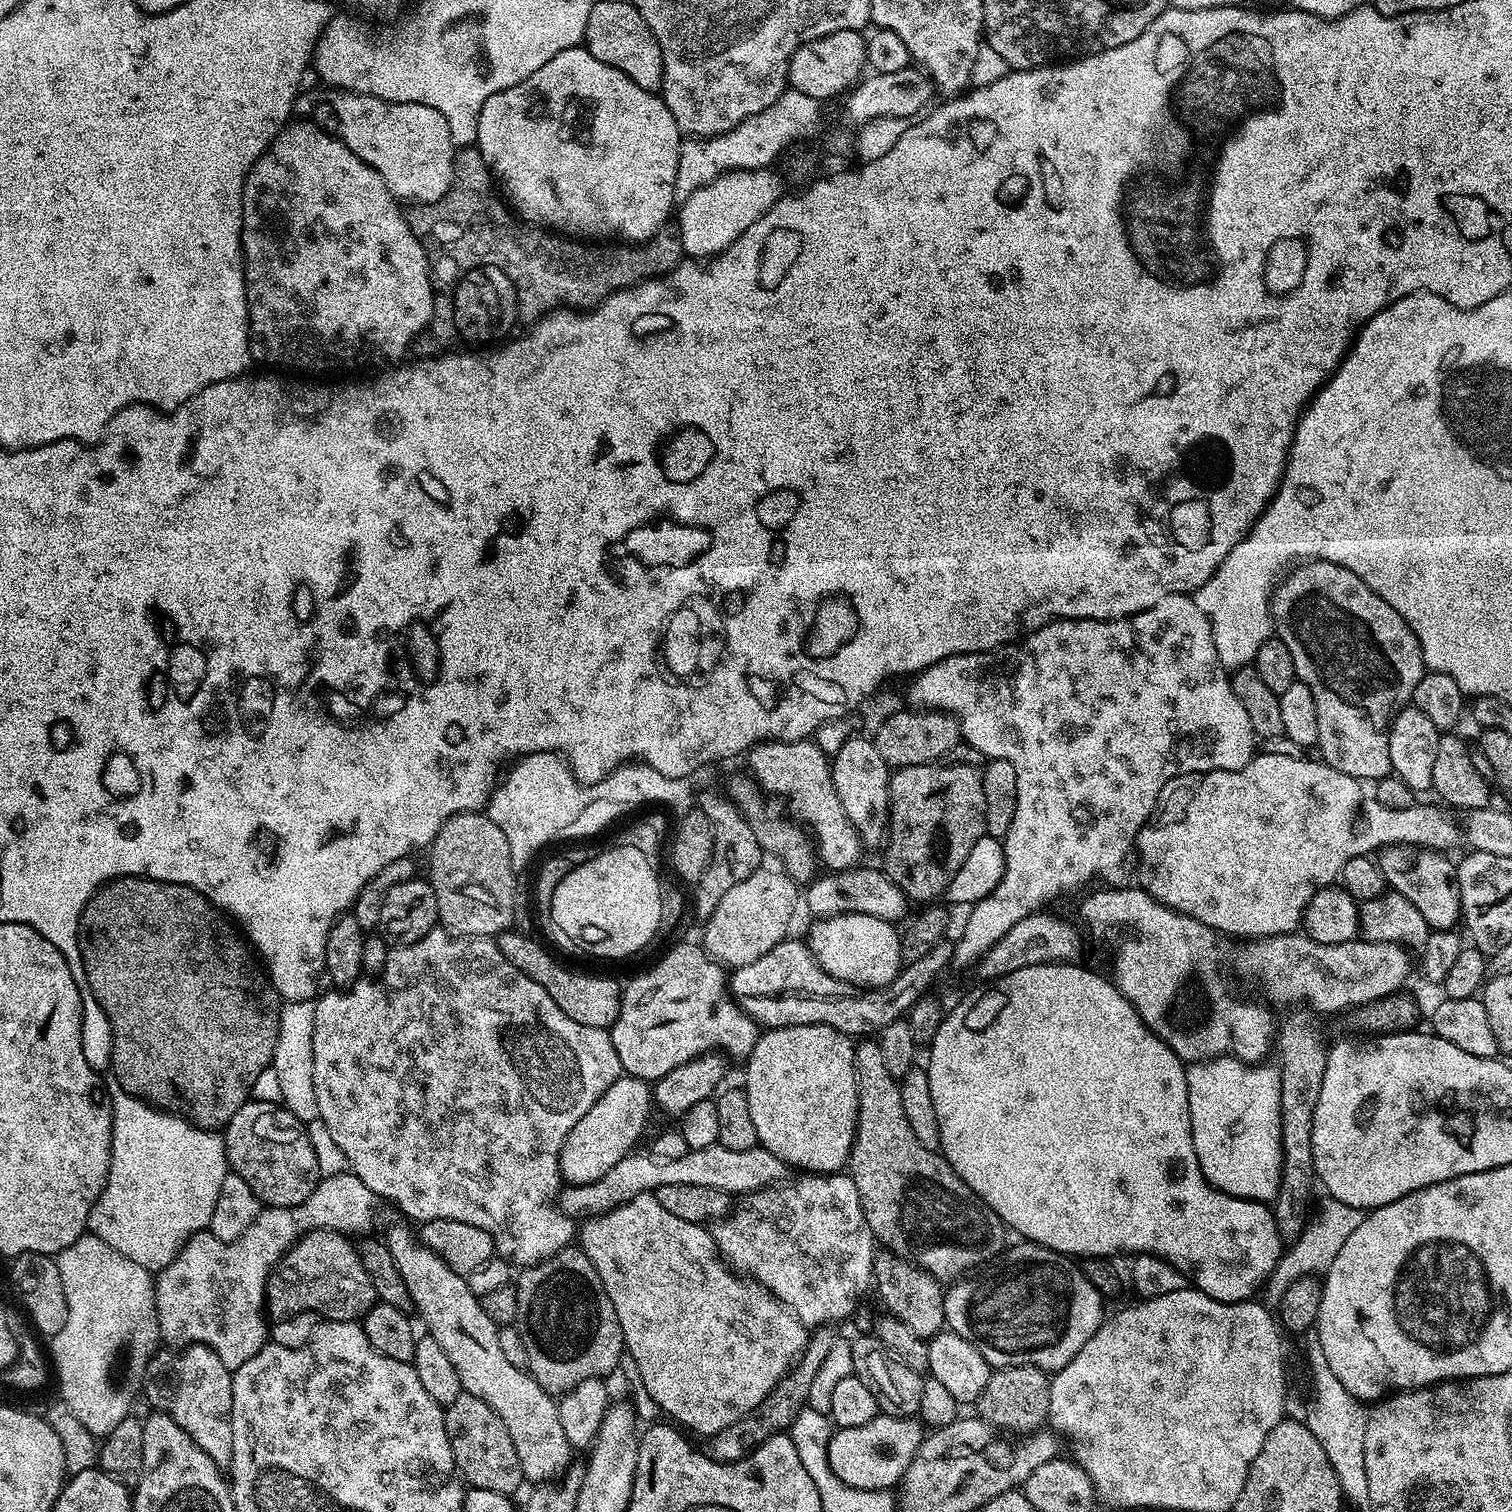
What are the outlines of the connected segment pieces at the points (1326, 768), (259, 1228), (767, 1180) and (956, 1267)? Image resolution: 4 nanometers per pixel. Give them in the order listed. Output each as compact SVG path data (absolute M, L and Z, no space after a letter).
M1264 752L1253 755L1242 770L1213 770L1199 777L1200 785L1185 800L1173 806L1173 816L1164 816L1160 821L1149 822L1136 836L1135 855L1140 855L1139 887L1155 898L1159 904L1165 904L1175 912L1186 914L1198 922L1202 922L1217 934L1228 936L1244 936L1248 940L1261 940L1263 936L1287 936L1301 927L1304 911L1315 894L1328 885L1335 885L1343 873L1346 862L1359 856L1367 856L1385 848L1387 844L1410 844L1417 848L1433 850L1452 850L1462 840L1461 821L1455 820L1447 807L1436 804L1418 802L1414 806L1406 806L1406 810L1389 810L1376 800L1375 795L1364 793L1365 785L1350 774L1342 774L1330 765L1316 760L1303 760L1300 756L1287 756L1284 752Z
M345 1171L333 1176L325 1176L317 1184L316 1189L302 1202L293 1208L261 1207L260 1212L246 1226L246 1230L234 1242L222 1242L214 1238L214 1234L207 1230L195 1232L182 1246L182 1250L155 1277L156 1290L156 1319L155 1327L158 1336L165 1345L172 1348L183 1348L190 1344L201 1344L218 1354L222 1358L222 1366L230 1370L238 1369L242 1362L250 1362L254 1354L264 1349L270 1340L270 1324L266 1319L266 1305L264 1295L268 1289L270 1274L276 1271L276 1263L288 1253L296 1241L300 1240L307 1232L315 1228L329 1228L335 1232L353 1234L362 1232L368 1234L373 1230L372 1223L376 1220L376 1204L378 1197L351 1171Z
M718 1142L714 1146L706 1146L706 1150L689 1150L682 1158L660 1158L653 1156L651 1151L640 1151L633 1151L631 1156L622 1158L610 1174L594 1182L565 1187L560 1196L561 1210L568 1216L587 1218L609 1212L635 1196L655 1193L658 1186L714 1186L714 1190L729 1194L747 1194L779 1185L785 1179L786 1165L759 1146L750 1150L726 1150L726 1146Z
M861 1039L855 1045L855 1050L858 1118L847 1167L854 1186L858 1186L858 1198L862 1198L862 1214L866 1214L866 1222L873 1237L887 1251L918 1265L941 1282L955 1282L965 1274L995 1261L1006 1248L1006 1225L1000 1221L998 1214L994 1214L994 1210L990 1210L990 1206L976 1197L970 1186L962 1182L962 1178L958 1178L958 1174L954 1174L939 1151L926 1150L926 1146L922 1146L922 1142L914 1138L914 1130L910 1130L910 1122L906 1122L906 1114L902 1111L899 1083L892 1077L890 1070L886 1070L886 1058L882 1058L879 1039Z

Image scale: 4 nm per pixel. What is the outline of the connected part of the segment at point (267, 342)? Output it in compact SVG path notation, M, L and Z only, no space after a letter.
M305 122L305 124L289 123L272 141L272 145L261 154L254 162L254 166L250 170L250 174L244 183L244 197L242 198L242 218L244 225L240 231L240 251L244 254L244 285L246 286L246 294L248 295L248 350L252 354L253 361L260 364L273 364L276 368L293 368L296 372L352 372L355 368L376 368L372 370L380 370L385 366L395 366L405 359L404 356L408 350L415 345L417 337L421 332L429 327L428 323L434 315L434 295L432 287L432 274L429 269L428 254L424 251L424 247L420 245L420 239L412 232L412 228L408 225L408 217L402 211L401 205L395 196L385 184L382 178L368 165L358 158L358 154L354 154L354 150L350 150L344 141L337 138L333 133L323 132L318 125Z

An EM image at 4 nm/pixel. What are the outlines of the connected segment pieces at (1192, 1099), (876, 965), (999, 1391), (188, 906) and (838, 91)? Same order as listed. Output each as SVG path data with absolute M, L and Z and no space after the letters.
M1217 1056L1214 1060L1206 1060L1191 1065L1188 1073L1188 1105L1190 1106L1190 1130L1194 1138L1194 1154L1198 1154L1198 1166L1202 1174L1208 1179L1208 1183L1220 1191L1237 1196L1243 1200L1259 1200L1261 1202L1275 1201L1280 1189L1282 1178L1282 1142L1280 1141L1280 1103L1282 1102L1282 1090L1280 1089L1280 1069L1264 1068L1265 1066L1253 1066L1236 1059L1235 1056Z
M842 914L841 916L825 916L815 921L816 925L806 935L808 948L814 958L834 978L842 982L850 982L859 988L884 988L900 973L902 957L900 954L901 933L897 925L890 920L874 918L870 914Z
M1034 1366L997 1368L986 1382L979 1400L974 1405L979 1419L987 1420L993 1428L1008 1434L1039 1432L1048 1424L1050 1410L1050 1376Z
M117 876L107 884L101 884L95 894L89 898L87 906L80 915L80 929L78 930L80 961L86 970L86 982L90 982L92 999L98 1002L102 1010L106 1010L106 1018L110 1018L112 1027L111 1075L131 1096L144 1100L153 1108L170 1112L174 1116L182 1116L188 1123L197 1124L200 1128L209 1130L223 1129L230 1122L230 1118L238 1114L240 1107L248 1103L258 1074L262 1074L262 1070L266 1070L273 1063L275 1044L278 1042L279 1034L282 1005L280 995L274 990L267 971L258 963L257 957L250 951L241 933L235 927L232 929L231 926L233 927L225 913L210 903L201 892L190 886L149 880L146 876Z
M838 30L802 45L788 59L788 82L791 87L802 90L802 94L827 102L831 96L843 97L861 79L867 58L866 40L860 32Z

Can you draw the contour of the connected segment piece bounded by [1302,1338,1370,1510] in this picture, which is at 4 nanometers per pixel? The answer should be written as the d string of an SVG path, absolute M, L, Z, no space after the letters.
M1309 1340L1308 1376L1312 1379L1312 1397L1304 1408L1302 1423L1312 1431L1314 1438L1318 1438L1322 1450L1326 1450L1326 1458L1330 1458L1330 1466L1334 1466L1343 1499L1364 1510L1370 1502L1370 1486L1366 1486L1364 1457L1369 1409L1357 1400L1354 1394L1350 1394L1350 1390L1346 1390L1342 1382L1338 1382L1334 1370L1330 1370L1330 1362L1326 1362L1326 1354L1322 1354L1319 1340Z

